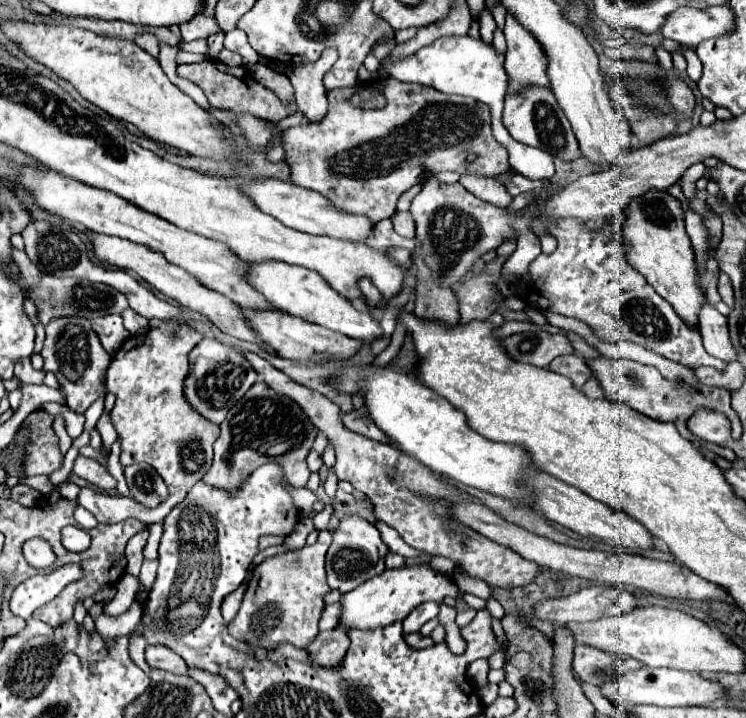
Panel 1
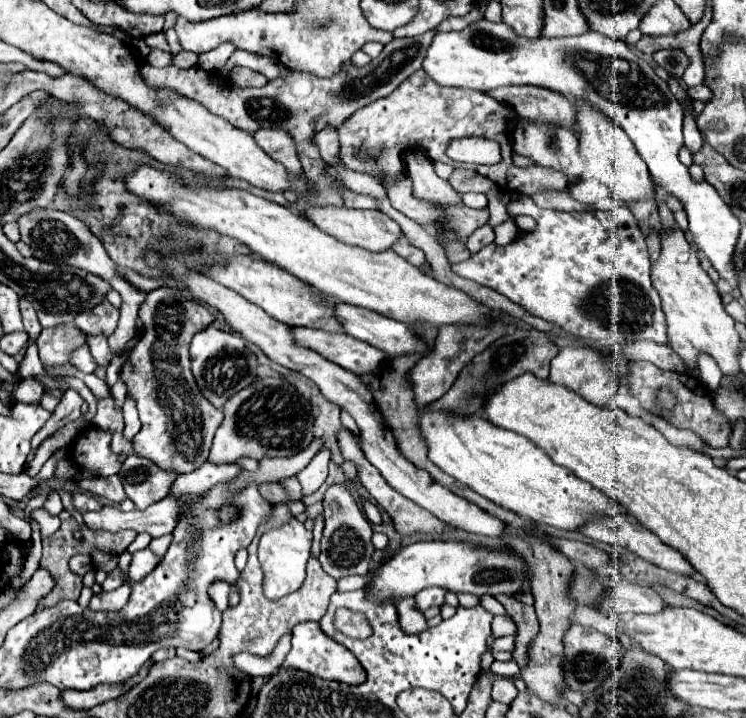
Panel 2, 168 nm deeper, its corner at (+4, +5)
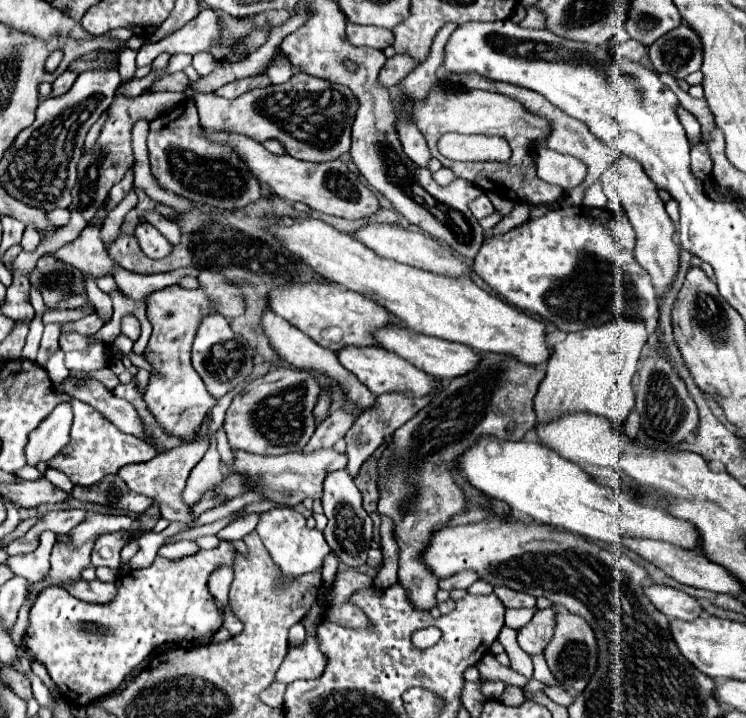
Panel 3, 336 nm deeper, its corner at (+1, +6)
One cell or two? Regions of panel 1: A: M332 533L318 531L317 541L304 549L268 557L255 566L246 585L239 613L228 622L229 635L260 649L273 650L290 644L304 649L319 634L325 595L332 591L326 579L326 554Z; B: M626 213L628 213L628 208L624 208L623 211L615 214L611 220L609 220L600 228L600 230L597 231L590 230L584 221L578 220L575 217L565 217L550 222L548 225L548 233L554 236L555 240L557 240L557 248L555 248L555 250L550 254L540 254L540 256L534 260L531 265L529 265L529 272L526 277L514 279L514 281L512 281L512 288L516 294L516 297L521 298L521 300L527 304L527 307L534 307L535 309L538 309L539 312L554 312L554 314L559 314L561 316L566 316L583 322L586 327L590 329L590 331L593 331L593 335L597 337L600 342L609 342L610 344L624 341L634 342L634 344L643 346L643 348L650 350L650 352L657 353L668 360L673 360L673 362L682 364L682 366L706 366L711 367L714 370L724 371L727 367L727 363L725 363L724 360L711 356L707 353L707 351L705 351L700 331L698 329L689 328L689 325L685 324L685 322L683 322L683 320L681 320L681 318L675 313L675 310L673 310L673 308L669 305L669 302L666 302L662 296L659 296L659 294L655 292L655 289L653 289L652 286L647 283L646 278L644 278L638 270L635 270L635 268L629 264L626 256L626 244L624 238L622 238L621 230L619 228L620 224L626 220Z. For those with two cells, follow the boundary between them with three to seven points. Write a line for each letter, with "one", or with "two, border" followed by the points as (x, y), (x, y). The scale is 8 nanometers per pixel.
A: one
B: one

